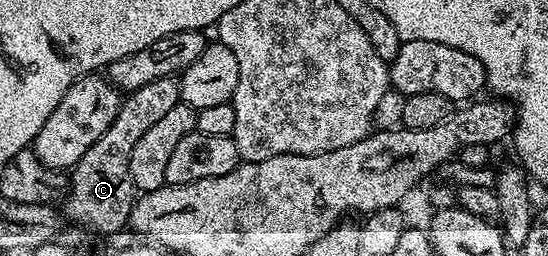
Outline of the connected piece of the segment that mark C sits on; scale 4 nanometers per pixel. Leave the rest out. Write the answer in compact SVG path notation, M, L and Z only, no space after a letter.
M177 76L156 79L140 87L140 91L122 97L122 106L116 111L116 119L112 119L112 127L108 127L108 131L104 131L104 135L100 135L100 139L96 139L96 143L92 143L69 170L66 213L64 211L69 224L71 221L82 229L95 229L98 233L114 233L117 229L127 228L136 200L132 175L128 171L132 147L136 147L136 139L140 139L144 131L149 131L171 107L180 103L178 82Z

